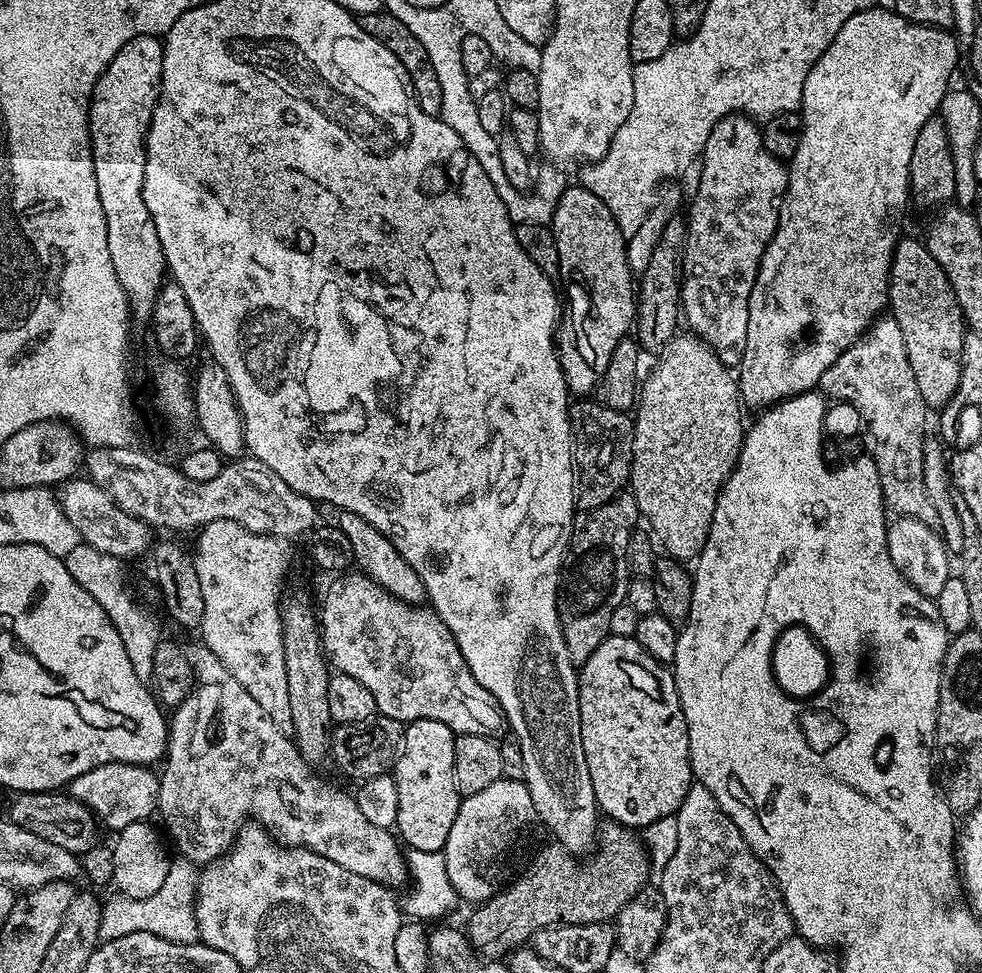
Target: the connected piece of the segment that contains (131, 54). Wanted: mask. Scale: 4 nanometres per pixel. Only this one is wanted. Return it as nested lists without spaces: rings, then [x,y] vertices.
[[[159,35],[130,38],[114,62],[98,78],[92,91],[90,123],[92,157],[106,214],[110,256],[137,317],[151,317],[152,307],[166,282],[166,261],[154,218],[144,201],[144,175],[148,157],[148,128],[160,101],[164,42]]]

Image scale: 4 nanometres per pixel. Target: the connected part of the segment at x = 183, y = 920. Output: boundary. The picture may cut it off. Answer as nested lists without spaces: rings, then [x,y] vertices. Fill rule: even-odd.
[[[176,858],[173,859],[170,874],[166,874],[166,882],[162,882],[162,890],[158,890],[158,894],[150,894],[150,898],[130,898],[112,894],[109,900],[103,901],[101,941],[126,938],[126,934],[149,932],[170,942],[197,943],[200,940],[200,926],[196,921],[197,879],[197,865],[185,858]]]

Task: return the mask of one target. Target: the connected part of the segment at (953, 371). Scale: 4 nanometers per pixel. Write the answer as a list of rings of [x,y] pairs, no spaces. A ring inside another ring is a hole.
[[[923,239],[896,241],[890,277],[890,312],[906,338],[908,357],[916,371],[920,389],[929,409],[947,409],[957,396],[964,365],[964,311],[946,270],[934,258],[931,247]]]

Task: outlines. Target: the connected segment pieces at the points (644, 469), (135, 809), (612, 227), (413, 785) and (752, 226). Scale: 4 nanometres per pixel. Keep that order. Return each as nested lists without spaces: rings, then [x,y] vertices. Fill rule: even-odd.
[[[677,335],[675,339],[669,341],[663,349],[664,357],[660,360],[660,365],[656,369],[647,373],[640,389],[640,402],[634,412],[634,423],[636,425],[636,437],[634,438],[634,454],[632,455],[632,478],[630,481],[631,495],[635,496],[636,504],[641,513],[646,517],[651,531],[658,534],[658,540],[664,543],[663,551],[675,560],[681,562],[692,562],[699,557],[704,548],[706,538],[710,534],[710,526],[714,518],[716,509],[716,497],[719,496],[724,483],[728,481],[728,475],[735,470],[736,460],[740,457],[740,448],[744,444],[744,434],[746,431],[746,420],[744,424],[745,405],[740,398],[740,382],[735,371],[727,368],[725,357],[707,339],[699,340],[696,336]]]
[[[103,764],[74,778],[70,785],[70,795],[75,800],[81,800],[105,829],[119,830],[130,826],[130,822],[148,820],[151,812],[153,815],[157,811],[160,777],[152,771],[151,767],[142,764]]]
[[[575,186],[559,193],[555,201],[556,213],[552,216],[550,227],[556,234],[561,261],[568,264],[568,272],[572,275],[573,284],[568,288],[568,332],[561,331],[558,336],[558,355],[560,365],[564,367],[564,377],[568,383],[568,391],[573,397],[584,398],[597,391],[602,374],[606,374],[606,366],[610,366],[610,358],[618,346],[633,331],[637,318],[638,288],[633,282],[634,273],[628,261],[628,240],[616,215],[610,206],[598,194],[589,188]]]
[[[414,720],[405,727],[404,748],[394,769],[398,786],[395,831],[409,849],[443,853],[446,838],[450,838],[450,826],[454,826],[462,799],[454,778],[455,741],[446,722]]]
[[[734,112],[732,115],[722,118],[718,122],[718,126],[714,126],[714,130],[710,134],[710,138],[706,142],[702,153],[702,165],[704,169],[700,172],[700,193],[692,200],[692,220],[690,224],[691,231],[694,233],[694,239],[691,241],[690,270],[692,268],[692,276],[696,279],[696,292],[700,295],[700,308],[708,315],[708,320],[712,323],[712,329],[706,333],[707,339],[725,357],[739,358],[743,356],[746,350],[746,342],[748,341],[748,333],[752,331],[752,294],[756,290],[758,281],[760,280],[760,268],[764,261],[764,252],[768,249],[768,244],[776,234],[776,229],[780,226],[782,217],[782,209],[784,206],[784,196],[788,193],[789,169],[786,167],[785,161],[777,156],[775,152],[765,143],[764,133],[761,125],[756,125],[757,121],[751,115]]]

